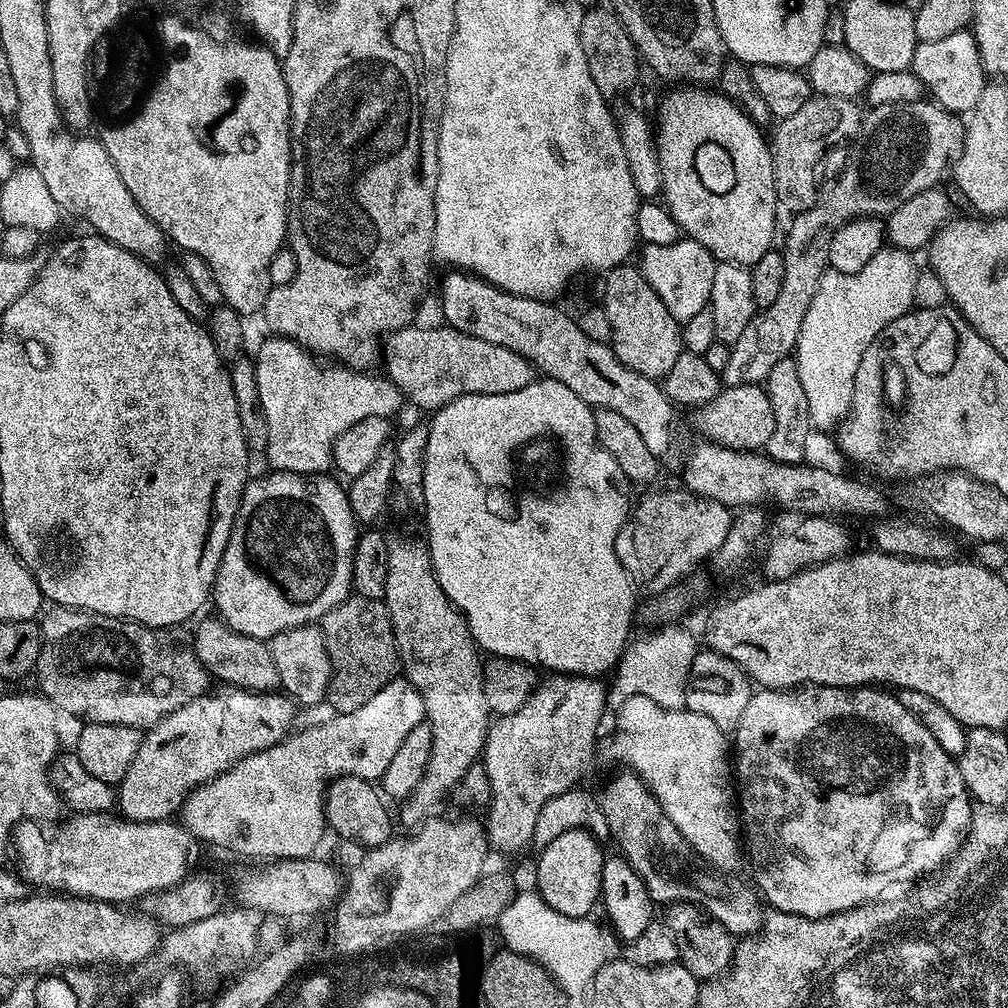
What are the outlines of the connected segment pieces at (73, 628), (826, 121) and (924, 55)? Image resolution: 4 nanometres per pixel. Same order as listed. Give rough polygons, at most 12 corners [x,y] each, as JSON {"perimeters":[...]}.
{"perimeters":[[[57,607],[35,687],[147,729],[210,677],[167,628]],[[816,96],[770,136],[776,202],[810,210],[860,135],[856,100]],[[968,30],[917,43],[910,71],[955,114],[986,83]]]}

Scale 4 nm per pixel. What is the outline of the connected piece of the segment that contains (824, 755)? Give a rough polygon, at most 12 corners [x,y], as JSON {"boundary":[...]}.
{"boundary":[[876,686],[738,718],[755,887],[817,920],[959,853],[957,761]]}

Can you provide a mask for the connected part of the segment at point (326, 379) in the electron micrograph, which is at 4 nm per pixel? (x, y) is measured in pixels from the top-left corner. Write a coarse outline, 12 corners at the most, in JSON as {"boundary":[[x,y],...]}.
{"boundary":[[295,340],[254,352],[277,472],[333,467],[332,445],[402,405],[387,378]]}

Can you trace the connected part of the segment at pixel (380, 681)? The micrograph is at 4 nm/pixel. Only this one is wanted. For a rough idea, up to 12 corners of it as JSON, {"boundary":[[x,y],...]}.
{"boundary":[[349,595],[318,621],[326,704],[358,710],[398,668],[379,599]]}

